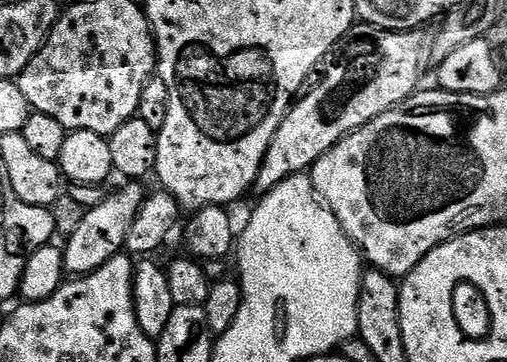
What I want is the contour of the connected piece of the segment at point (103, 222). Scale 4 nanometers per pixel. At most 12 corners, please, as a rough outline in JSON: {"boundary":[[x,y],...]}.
{"boundary":[[134,180],[89,207],[65,239],[67,275],[123,253],[147,191]]}

